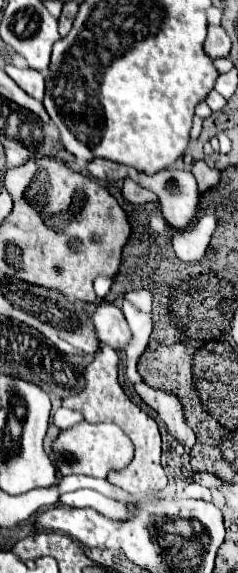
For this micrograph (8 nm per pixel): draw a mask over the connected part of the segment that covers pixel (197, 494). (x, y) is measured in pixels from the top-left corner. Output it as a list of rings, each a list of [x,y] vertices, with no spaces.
[[[192,482],[191,484],[187,485],[184,490],[185,495],[190,499],[202,499],[205,501],[211,501],[212,496],[209,489],[202,487],[201,485]]]

